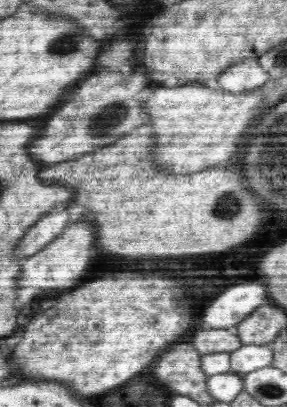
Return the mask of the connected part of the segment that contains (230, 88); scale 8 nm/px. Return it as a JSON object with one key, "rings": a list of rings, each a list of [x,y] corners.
{"rings":[[[245,59],[230,65],[217,78],[218,84],[226,92],[243,93],[267,84],[270,75],[260,66],[257,59]]]}

